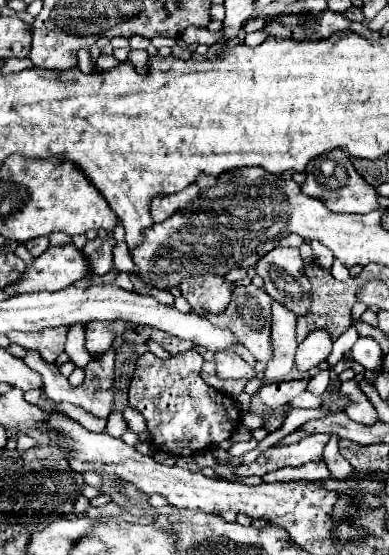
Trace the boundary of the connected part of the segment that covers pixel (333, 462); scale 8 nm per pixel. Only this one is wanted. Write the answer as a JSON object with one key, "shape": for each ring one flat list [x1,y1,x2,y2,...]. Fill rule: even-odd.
{"shape":[[332,435,332,441,328,441,328,445,324,447,324,463,328,465,332,479,346,481,346,479,352,479,358,475,356,469,338,453,338,437,336,435]]}

